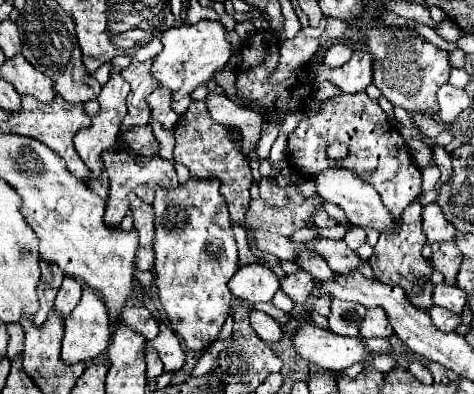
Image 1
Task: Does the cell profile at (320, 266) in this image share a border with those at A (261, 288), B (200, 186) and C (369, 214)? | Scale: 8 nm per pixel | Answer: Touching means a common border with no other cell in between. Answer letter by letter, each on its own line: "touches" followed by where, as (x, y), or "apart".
A: apart
B: apart
C: apart

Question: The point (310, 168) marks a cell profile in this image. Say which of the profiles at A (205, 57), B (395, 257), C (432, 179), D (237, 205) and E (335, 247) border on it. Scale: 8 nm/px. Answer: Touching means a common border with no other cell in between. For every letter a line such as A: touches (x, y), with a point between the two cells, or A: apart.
A: apart
B: touches (405, 206)
C: touches (421, 179)
D: apart
E: apart

